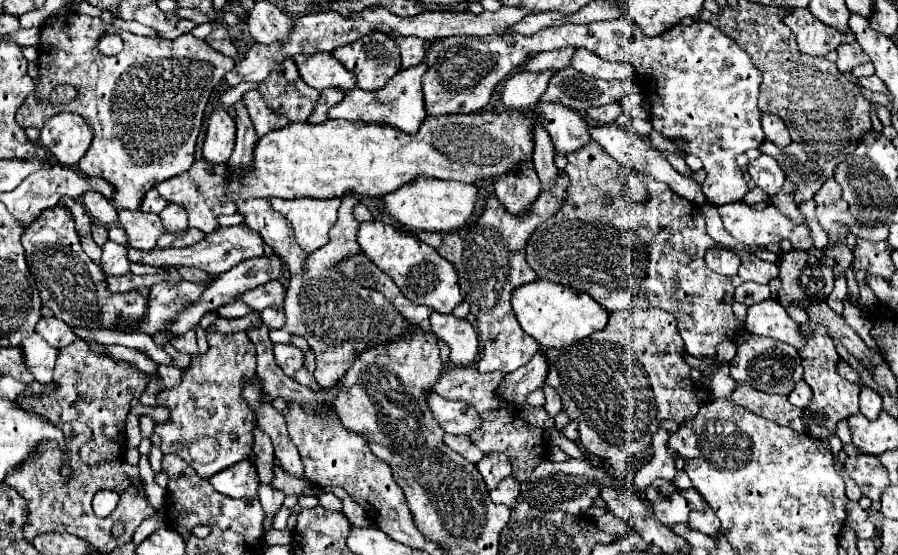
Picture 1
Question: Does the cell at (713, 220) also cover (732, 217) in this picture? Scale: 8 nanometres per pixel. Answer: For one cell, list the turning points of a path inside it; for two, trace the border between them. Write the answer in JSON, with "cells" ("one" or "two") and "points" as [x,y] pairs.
{"cells":"two","points":[[716,205],[723,220],[725,230],[735,240],[747,246],[766,247]]}

